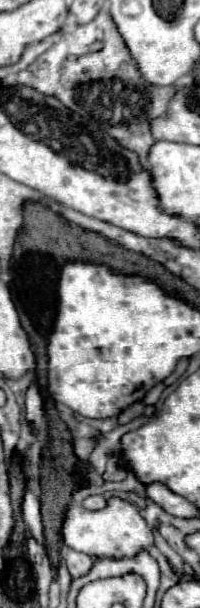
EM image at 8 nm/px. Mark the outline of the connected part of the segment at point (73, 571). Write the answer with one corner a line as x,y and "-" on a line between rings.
70,550
66,556
66,564
68,564
68,572
72,578
78,578
82,574
86,574
90,570
90,566
94,564
94,558
88,554
78,554
76,550

